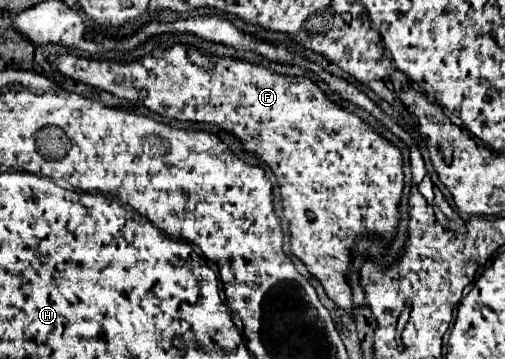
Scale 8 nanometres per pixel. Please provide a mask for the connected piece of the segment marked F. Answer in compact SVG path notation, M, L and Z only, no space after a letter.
M174 46L166 52L152 52L132 64L110 64L104 60L86 60L64 54L56 60L56 66L72 80L106 90L124 100L142 102L148 110L160 116L210 122L218 124L226 132L232 132L248 152L258 154L276 174L284 200L284 216L292 232L292 254L298 256L306 264L308 272L320 280L336 306L348 312L352 310L350 286L346 282L350 248L356 238L366 232L376 232L390 242L398 226L398 204L404 188L404 174L402 154L396 146L378 136L356 114L336 106L310 78L284 78L260 66L232 58L212 58L208 64L196 64L188 58L184 46Z

